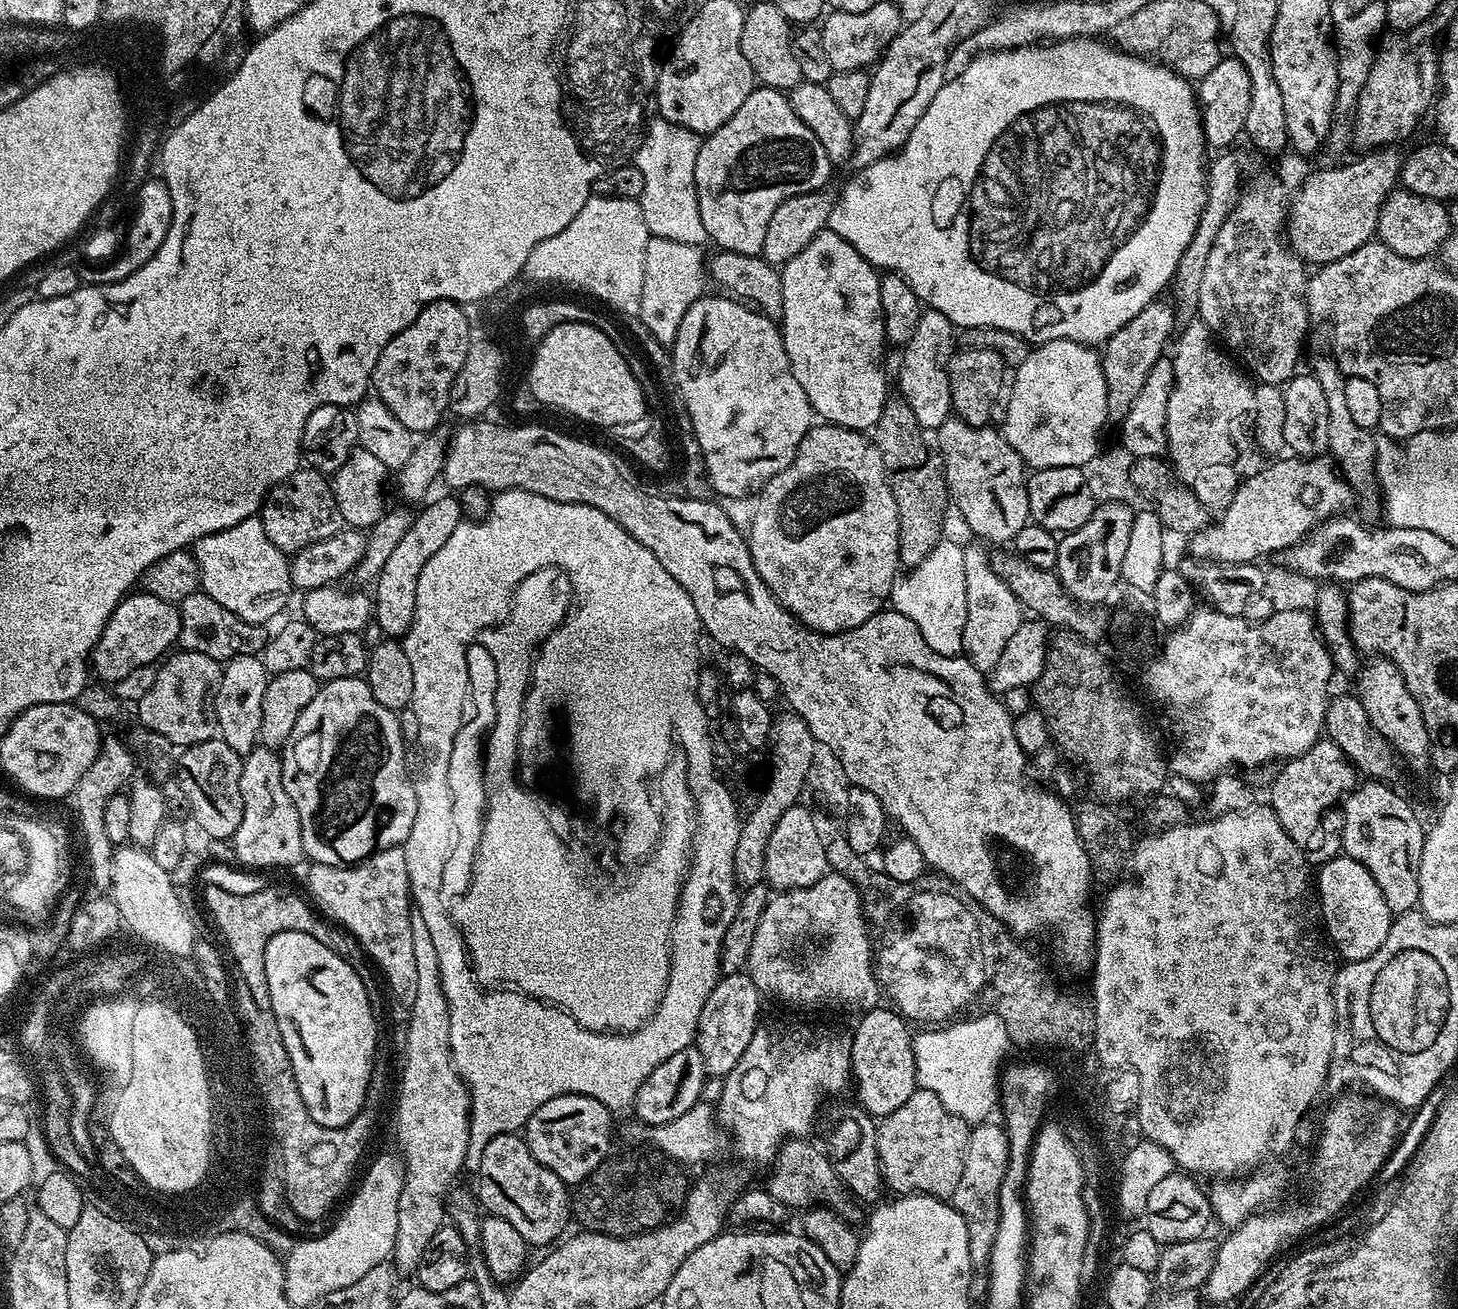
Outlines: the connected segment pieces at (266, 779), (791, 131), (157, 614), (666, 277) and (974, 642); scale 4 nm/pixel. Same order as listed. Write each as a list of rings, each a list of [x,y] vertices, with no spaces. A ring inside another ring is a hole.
[[[257,746],[243,757],[242,766],[242,822],[230,837],[241,865],[249,870],[288,868],[305,859],[302,826],[290,794],[286,794],[282,760],[273,749]]]
[[[757,86],[750,98],[738,106],[734,118],[718,130],[703,137],[698,150],[697,164],[694,166],[694,182],[697,190],[697,204],[701,210],[702,224],[706,228],[708,240],[716,243],[717,249],[738,254],[760,255],[762,242],[766,239],[766,226],[774,210],[798,194],[819,192],[831,178],[834,165],[826,158],[822,142],[798,118],[792,108],[792,101],[781,89]]]
[[[136,590],[125,596],[124,601],[110,614],[91,654],[90,664],[95,675],[97,672],[101,676],[97,676],[101,681],[115,682],[126,678],[126,674],[138,666],[155,665],[179,638],[179,607],[170,602],[162,602],[162,598],[154,598],[154,594],[149,592]]]
[[[652,236],[645,254],[642,298],[638,318],[664,347],[671,347],[677,338],[686,310],[703,295],[706,281],[706,256],[697,245],[680,243]]]
[[[964,548],[966,568],[966,626],[963,655],[975,668],[988,674],[1002,655],[1006,644],[1018,630],[1022,621],[1020,599],[1002,582],[992,568],[989,553],[980,548]]]

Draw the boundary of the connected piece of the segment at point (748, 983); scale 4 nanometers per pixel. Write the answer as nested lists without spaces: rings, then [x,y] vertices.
[[[746,974],[721,976],[714,990],[710,990],[710,998],[706,998],[706,1006],[702,1008],[702,1018],[698,1018],[694,1041],[695,1048],[702,1056],[704,1071],[709,1077],[726,1077],[730,1070],[734,1070],[734,1066],[738,1066],[738,1058],[742,1058],[746,1046],[750,1046],[750,1038],[754,1038],[754,1030],[762,1019],[760,1000],[762,993]]]

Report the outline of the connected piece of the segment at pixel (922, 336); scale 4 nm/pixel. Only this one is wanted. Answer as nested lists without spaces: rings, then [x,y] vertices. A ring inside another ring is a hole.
[[[925,307],[918,318],[918,326],[914,326],[914,334],[910,334],[910,342],[903,345],[904,357],[900,360],[900,392],[899,395],[914,410],[914,418],[918,418],[921,429],[938,430],[953,415],[952,395],[948,389],[948,363],[952,361],[954,351],[954,325],[938,310]]]

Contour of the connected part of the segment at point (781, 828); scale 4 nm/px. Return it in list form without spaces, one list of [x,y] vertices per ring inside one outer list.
[[[810,807],[788,812],[770,834],[765,852],[764,877],[769,889],[787,890],[813,886],[829,874],[828,849],[818,836],[813,810]]]

